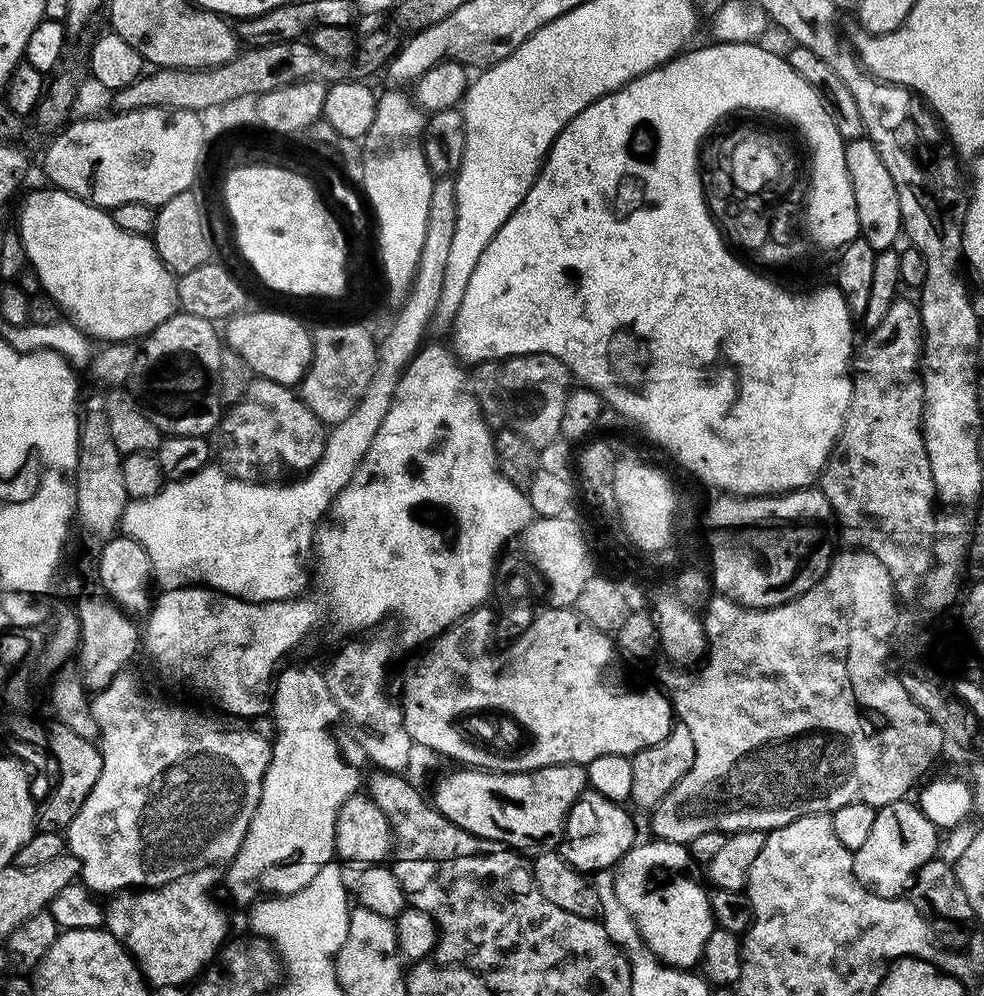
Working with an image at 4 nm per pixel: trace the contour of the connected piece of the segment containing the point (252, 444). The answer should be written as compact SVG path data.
M253 379L250 390L227 409L222 424L225 429L232 428L224 456L239 480L268 482L283 477L283 472L303 474L315 468L324 453L326 425L289 385L273 380Z

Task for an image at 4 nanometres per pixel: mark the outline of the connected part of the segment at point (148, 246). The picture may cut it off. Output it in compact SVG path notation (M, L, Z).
M44 186L41 192L30 193L28 201L21 206L18 231L25 246L27 263L40 280L43 291L53 296L67 319L93 341L139 341L176 315L177 277L164 265L162 258L158 258L151 239L138 234L126 234L126 230L114 222L111 211L96 208L55 186Z

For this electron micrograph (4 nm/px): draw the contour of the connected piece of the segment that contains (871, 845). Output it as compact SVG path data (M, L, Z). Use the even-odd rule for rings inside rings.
M905 798L876 809L874 826L870 826L870 834L858 853L858 871L879 896L900 898L908 894L916 875L936 856L938 829L910 801Z

